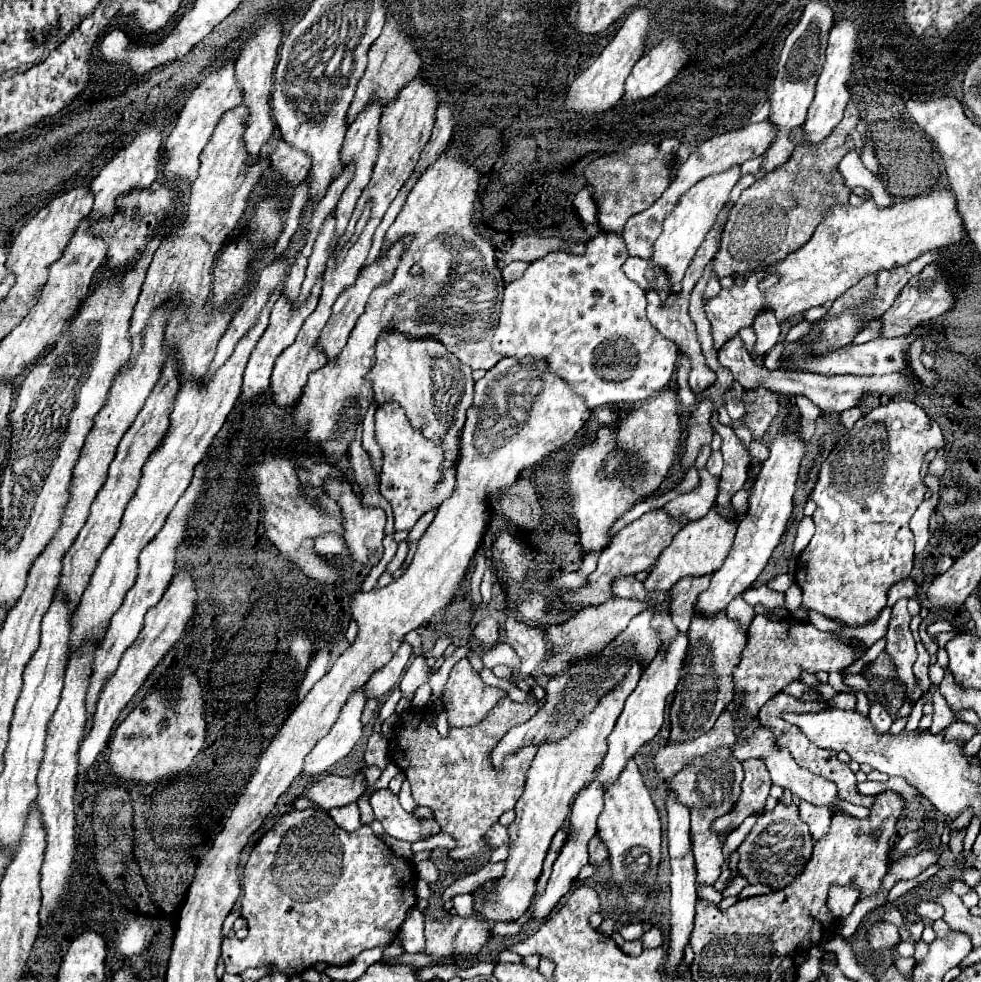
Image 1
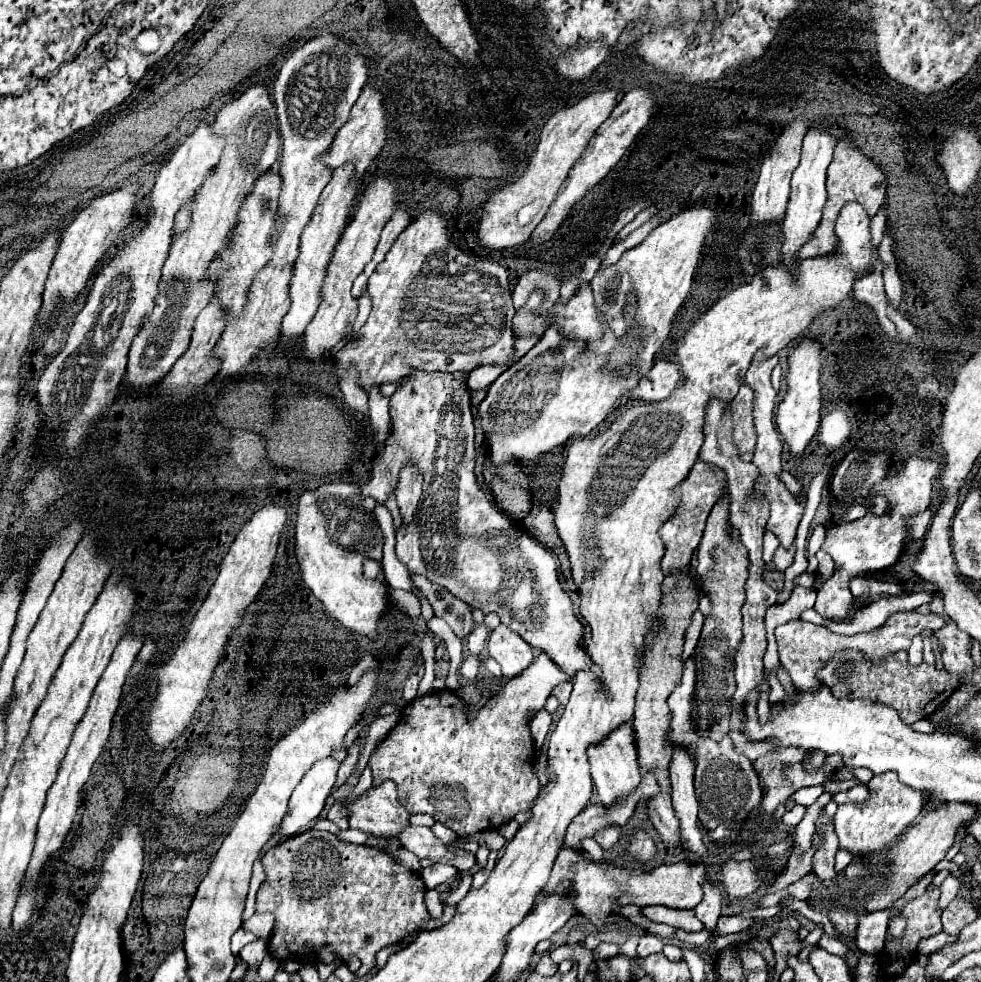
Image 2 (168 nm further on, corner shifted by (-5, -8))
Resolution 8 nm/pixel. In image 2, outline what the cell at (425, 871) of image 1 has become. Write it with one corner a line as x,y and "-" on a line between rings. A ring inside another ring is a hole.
429,889
429,891
425,893
425,905
427,905
429,915
431,915
433,919
439,919
439,917
443,915
443,903
441,903
441,899
439,899
439,891
437,891
437,889

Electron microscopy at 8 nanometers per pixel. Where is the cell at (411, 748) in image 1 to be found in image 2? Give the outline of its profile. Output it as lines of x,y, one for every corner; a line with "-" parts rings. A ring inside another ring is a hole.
541,653
521,675
507,681
501,695
489,699
473,721
465,719
465,701
453,691
445,689
425,697
415,697
407,703
397,726
387,735
387,739
381,741
381,747
377,747
369,759
373,769
373,785
393,779
397,783
399,801
409,813
429,813
445,827
453,829
461,839
479,831
499,829
503,823
511,821
515,813
527,811
529,803
537,797
537,787
541,785
533,775
535,747
529,729
529,715
543,709
553,687
567,679
569,677
559,669
559,665
553,663
547,653

